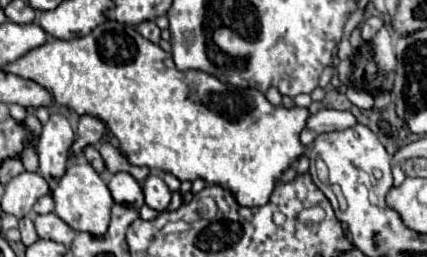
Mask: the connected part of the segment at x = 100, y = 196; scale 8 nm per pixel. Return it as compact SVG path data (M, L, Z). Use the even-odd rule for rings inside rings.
M72 164L66 174L58 180L56 190L52 190L56 202L56 214L74 230L74 232L88 232L92 236L102 236L108 230L110 222L110 208L114 204L106 180L88 164Z

